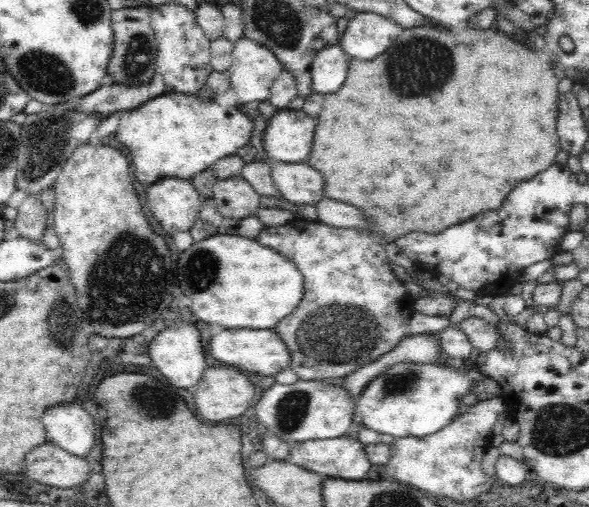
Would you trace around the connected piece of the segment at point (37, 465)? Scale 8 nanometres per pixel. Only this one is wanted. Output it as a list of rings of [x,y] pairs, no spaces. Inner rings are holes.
[[[47,442],[28,452],[24,473],[46,486],[72,488],[88,480],[90,468],[86,458],[76,457],[60,446]]]

